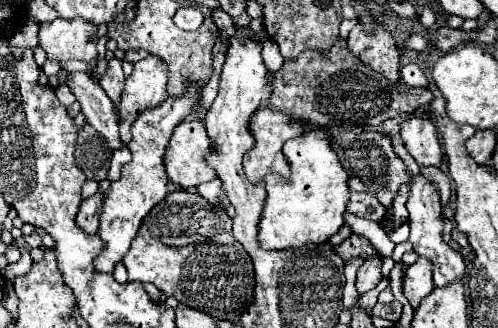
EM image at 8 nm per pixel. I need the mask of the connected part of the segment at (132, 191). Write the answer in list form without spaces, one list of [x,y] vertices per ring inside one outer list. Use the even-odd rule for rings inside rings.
[[[191,83],[187,87],[187,91],[183,95],[175,95],[175,97],[167,97],[161,105],[151,107],[147,111],[143,111],[137,121],[131,127],[131,143],[127,145],[131,149],[133,159],[129,163],[123,165],[121,169],[121,179],[113,181],[109,187],[109,193],[105,197],[103,203],[103,213],[101,213],[101,227],[99,227],[99,235],[101,239],[105,239],[105,253],[101,253],[97,257],[97,271],[105,271],[111,273],[113,267],[123,259],[123,255],[129,251],[133,237],[137,235],[137,229],[141,225],[141,219],[157,205],[165,199],[167,195],[167,185],[169,185],[169,177],[165,171],[165,151],[171,139],[173,129],[185,119],[189,117],[201,103],[201,87],[199,83]]]

